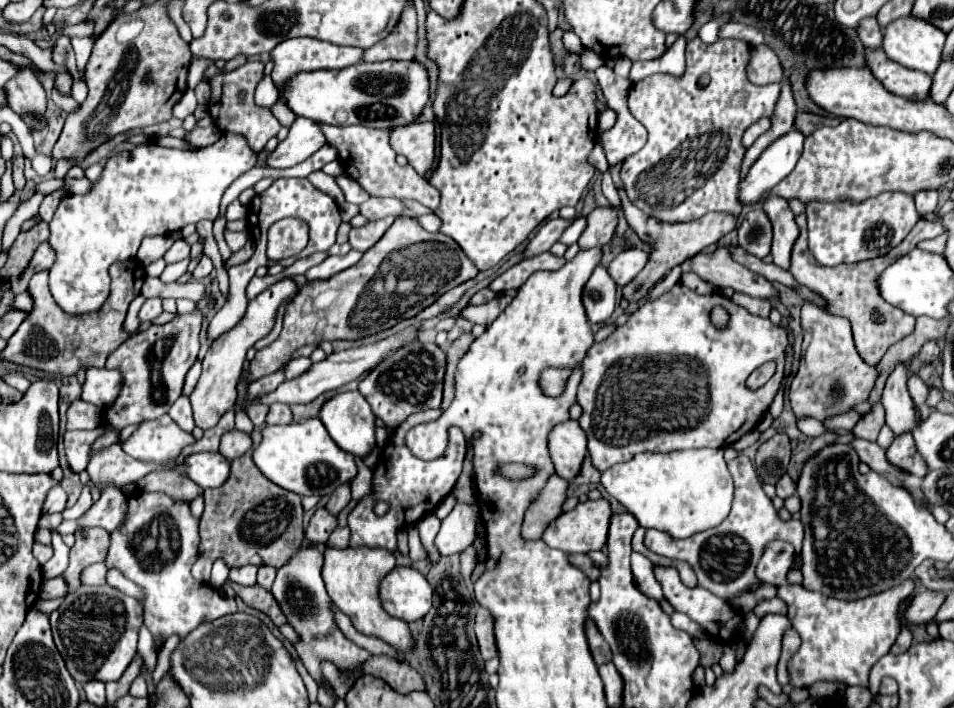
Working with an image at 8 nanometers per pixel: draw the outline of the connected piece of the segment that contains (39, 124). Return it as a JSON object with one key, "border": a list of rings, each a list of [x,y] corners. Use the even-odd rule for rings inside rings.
{"border":[[[20,113],[20,119],[26,123],[26,127],[34,133],[34,131],[40,131],[44,125],[46,125],[46,119],[40,117],[40,115],[22,115]]]}

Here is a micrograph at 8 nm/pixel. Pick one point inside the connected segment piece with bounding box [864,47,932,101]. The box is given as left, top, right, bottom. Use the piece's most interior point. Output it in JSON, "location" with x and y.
{"location":[913,85]}

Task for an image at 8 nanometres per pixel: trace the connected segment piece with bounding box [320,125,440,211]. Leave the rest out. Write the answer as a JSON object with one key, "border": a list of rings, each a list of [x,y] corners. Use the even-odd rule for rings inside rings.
{"border":[[[320,125],[328,143],[338,149],[338,161],[344,167],[344,173],[358,181],[370,195],[376,197],[394,197],[394,199],[412,199],[422,203],[428,209],[436,209],[440,203],[440,193],[432,189],[426,177],[418,175],[410,165],[400,167],[396,163],[396,153],[388,143],[390,131],[386,129],[368,129],[368,127],[332,127]]]}

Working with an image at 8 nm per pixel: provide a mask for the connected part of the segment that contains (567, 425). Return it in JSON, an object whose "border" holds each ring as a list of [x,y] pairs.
{"border":[[[566,419],[558,423],[548,435],[548,451],[556,473],[566,481],[574,479],[588,453],[586,435],[578,421]]]}

